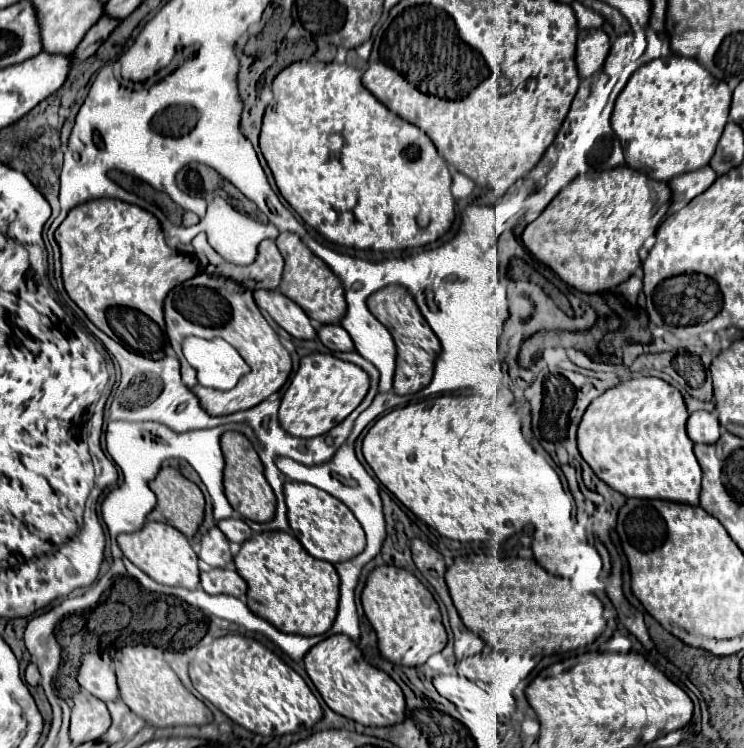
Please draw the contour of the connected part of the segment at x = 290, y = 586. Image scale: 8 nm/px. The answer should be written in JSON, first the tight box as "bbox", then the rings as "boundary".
{"bbox":[234,532,340,636],"boundary":[[[288,532],[254,534],[234,556],[236,572],[248,584],[248,608],[286,634],[320,636],[338,614],[340,578],[330,562],[310,556]]]}

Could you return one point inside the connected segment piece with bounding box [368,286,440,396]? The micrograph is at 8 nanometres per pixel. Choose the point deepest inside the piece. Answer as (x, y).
(416, 346)

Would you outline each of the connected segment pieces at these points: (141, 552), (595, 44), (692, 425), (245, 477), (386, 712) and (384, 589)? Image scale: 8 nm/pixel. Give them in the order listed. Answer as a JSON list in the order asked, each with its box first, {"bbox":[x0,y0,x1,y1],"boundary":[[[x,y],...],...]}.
[{"bbox":[118,522,200,588],"boundary":[[[146,522],[142,530],[132,534],[118,536],[120,550],[124,556],[136,564],[142,572],[146,572],[152,580],[164,586],[182,586],[182,588],[198,588],[200,586],[200,570],[198,570],[198,556],[192,550],[188,538],[170,524],[162,522]]]},{"bbox":[576,30,610,78],"boundary":[[[580,30],[576,46],[576,66],[580,78],[588,78],[602,70],[604,60],[610,52],[610,38],[604,30]]]},{"bbox":[686,410,720,444],"boundary":[[[706,410],[690,414],[686,430],[688,430],[688,436],[690,436],[692,442],[714,444],[720,438],[718,418],[712,412],[706,412]]]},{"bbox":[220,432,276,522],"boundary":[[[224,432],[220,438],[222,452],[226,458],[226,470],[224,470],[224,492],[228,502],[234,510],[240,512],[240,516],[254,520],[254,522],[270,522],[276,512],[276,496],[264,476],[264,464],[256,452],[256,448],[250,444],[250,440],[242,432]]]},{"bbox":[304,634,406,726],"boundary":[[[344,634],[328,636],[304,658],[306,672],[322,700],[336,712],[364,726],[394,726],[406,718],[406,698],[400,686],[382,670],[370,666],[358,646]]]},{"bbox":[362,568,448,666],"boundary":[[[374,568],[362,590],[362,606],[370,624],[376,630],[380,654],[394,664],[420,666],[432,654],[440,652],[446,646],[448,636],[434,596],[414,574],[404,568]]]}]

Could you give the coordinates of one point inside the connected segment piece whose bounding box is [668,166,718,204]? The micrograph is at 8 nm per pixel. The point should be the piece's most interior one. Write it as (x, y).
(684, 188)

